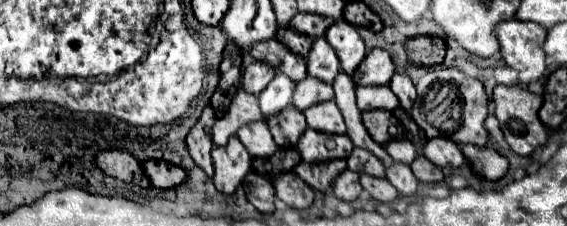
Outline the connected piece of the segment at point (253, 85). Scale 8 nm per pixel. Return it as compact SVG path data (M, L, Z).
M252 61L242 73L242 85L248 93L258 95L276 75L276 69L270 69L264 61Z

